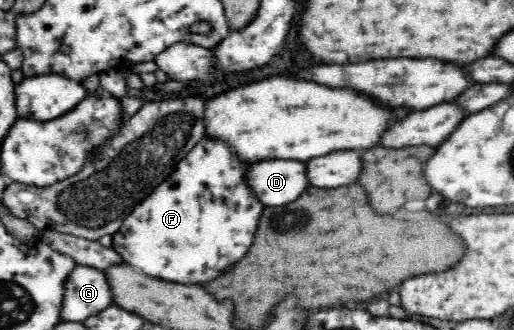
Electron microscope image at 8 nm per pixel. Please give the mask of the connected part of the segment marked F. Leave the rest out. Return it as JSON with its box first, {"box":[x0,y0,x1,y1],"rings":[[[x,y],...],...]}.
{"box":[112,135,266,286],"rings":[[[206,135],[185,154],[168,179],[156,186],[144,202],[140,202],[124,219],[120,231],[113,234],[112,247],[120,255],[124,255],[124,259],[133,268],[142,269],[144,273],[160,277],[164,281],[202,286],[212,279],[218,279],[250,251],[260,217],[266,209],[262,200],[256,197],[254,188],[248,184],[250,165],[252,163],[238,157],[236,149],[232,149],[218,137]]]}

